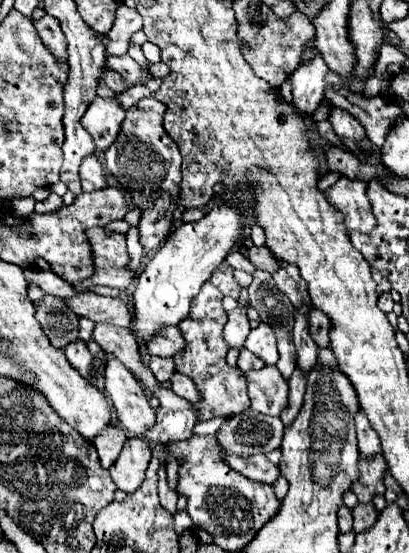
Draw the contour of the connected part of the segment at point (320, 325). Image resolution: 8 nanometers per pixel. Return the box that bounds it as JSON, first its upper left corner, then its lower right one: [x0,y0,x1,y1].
[309,308,331,348]

